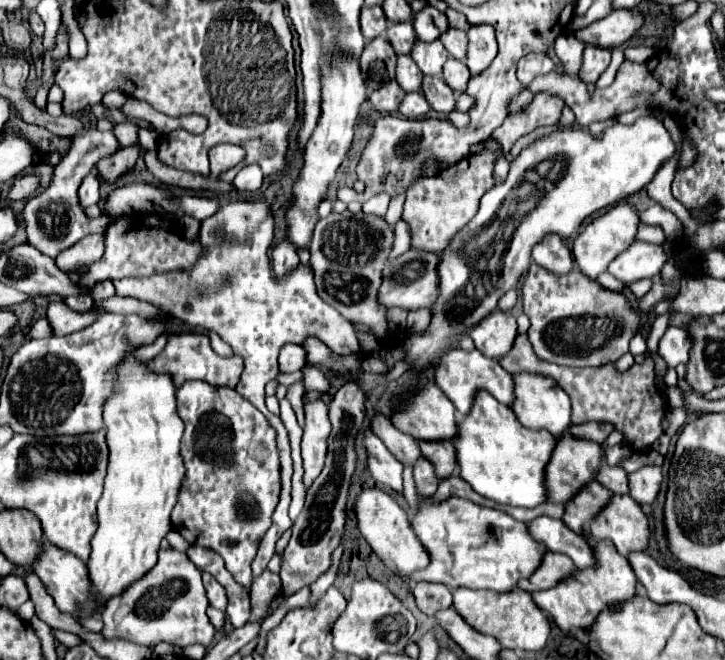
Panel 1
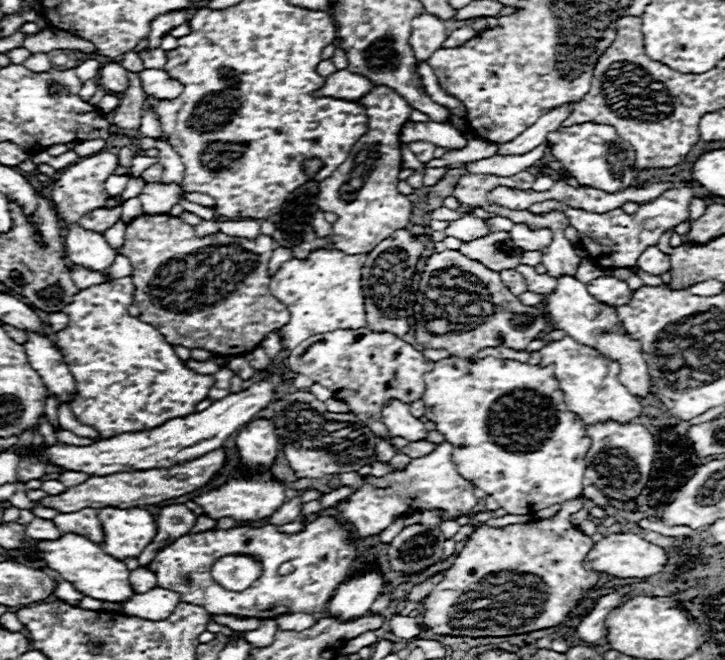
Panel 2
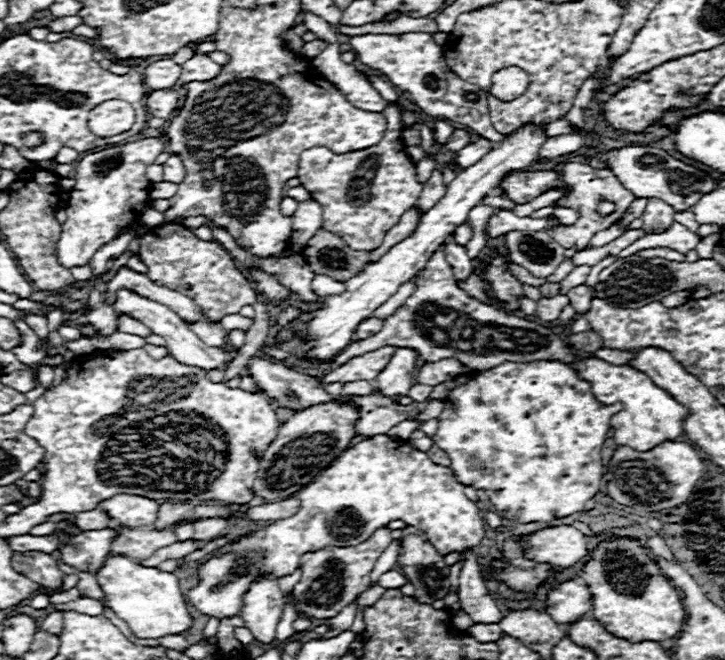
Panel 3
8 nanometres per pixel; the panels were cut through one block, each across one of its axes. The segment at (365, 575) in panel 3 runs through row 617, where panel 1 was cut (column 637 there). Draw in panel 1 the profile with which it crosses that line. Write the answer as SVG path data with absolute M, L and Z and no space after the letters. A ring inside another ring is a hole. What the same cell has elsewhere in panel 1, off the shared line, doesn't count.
M534 264L522 282L524 314L530 318L528 338L538 358L570 368L604 366L628 352L630 340L640 332L640 312L622 292L610 292L574 266L566 274L552 274Z

